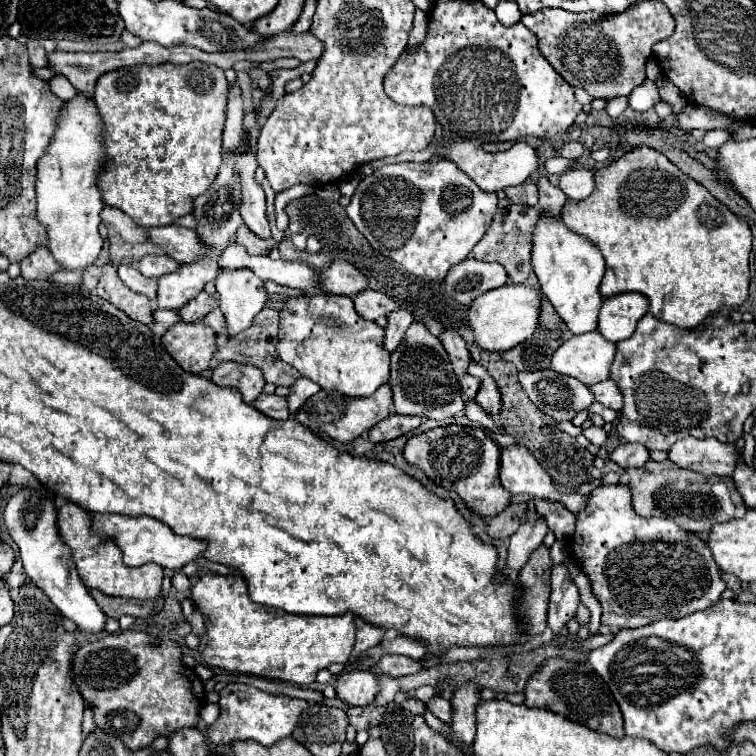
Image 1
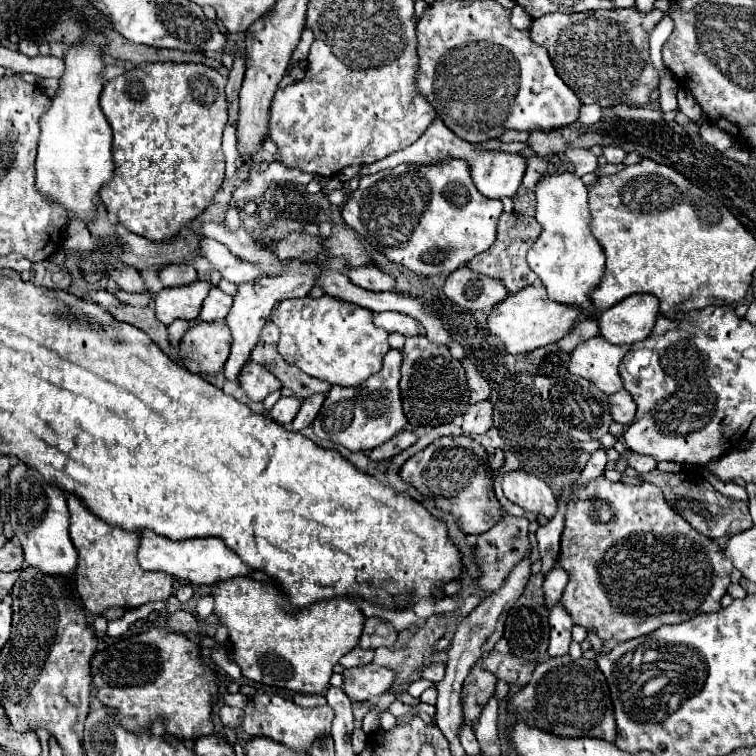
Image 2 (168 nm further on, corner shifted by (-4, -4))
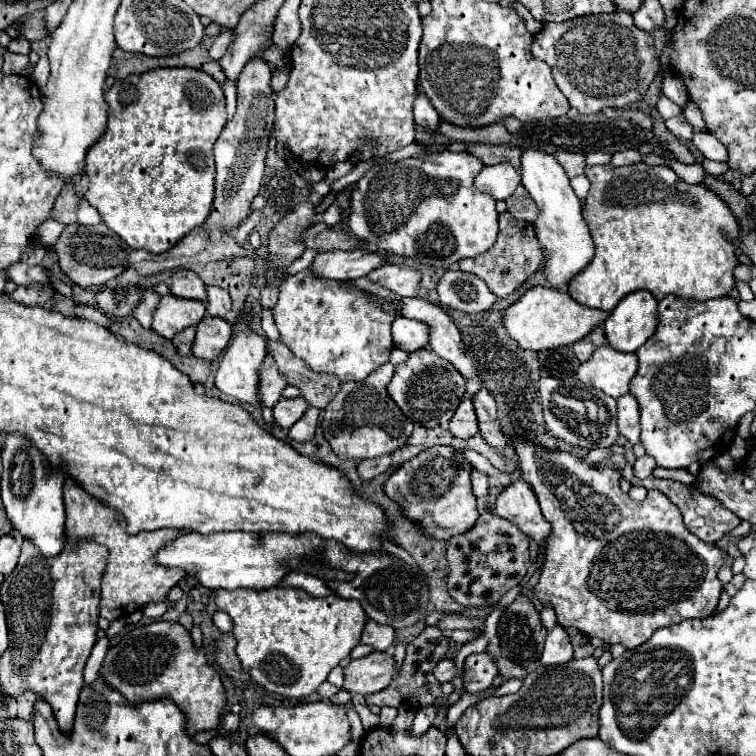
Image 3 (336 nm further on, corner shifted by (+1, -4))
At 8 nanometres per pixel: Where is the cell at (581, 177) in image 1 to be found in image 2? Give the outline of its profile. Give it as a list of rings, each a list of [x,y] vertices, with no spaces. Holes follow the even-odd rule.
[[[548,174],[536,188],[536,202],[536,220],[542,226],[542,234],[528,250],[528,266],[542,280],[550,300],[580,308],[582,314],[590,318],[594,310],[590,292],[594,292],[602,282],[606,256],[588,228],[588,188],[576,174]]]

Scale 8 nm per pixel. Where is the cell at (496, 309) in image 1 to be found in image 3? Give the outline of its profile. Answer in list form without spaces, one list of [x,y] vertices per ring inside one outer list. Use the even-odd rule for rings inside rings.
[[[545,286],[529,288],[515,304],[511,304],[503,316],[503,326],[509,336],[525,350],[551,350],[559,346],[571,346],[585,338],[593,328],[607,320],[607,312],[591,310],[577,304],[567,292],[559,292]]]

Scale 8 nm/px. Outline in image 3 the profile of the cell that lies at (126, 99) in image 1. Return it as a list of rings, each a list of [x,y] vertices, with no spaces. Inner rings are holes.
[[[155,68],[117,80],[105,94],[105,100],[109,106],[109,120],[105,134],[85,156],[89,188],[83,198],[97,208],[107,228],[127,242],[129,248],[145,248],[151,254],[163,254],[209,216],[215,192],[213,144],[227,122],[221,84],[209,74],[193,68]]]

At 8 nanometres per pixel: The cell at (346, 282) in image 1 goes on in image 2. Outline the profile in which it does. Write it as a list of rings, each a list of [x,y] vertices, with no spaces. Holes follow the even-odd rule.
[[[360,266],[360,268],[350,268],[346,272],[352,284],[372,290],[372,292],[384,292],[384,290],[394,290],[394,278],[390,274],[384,274],[376,266]]]

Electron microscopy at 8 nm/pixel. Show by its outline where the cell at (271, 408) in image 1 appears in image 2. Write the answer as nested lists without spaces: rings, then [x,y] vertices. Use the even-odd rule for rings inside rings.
[[[282,396],[282,398],[272,406],[270,418],[272,418],[274,422],[282,424],[282,426],[288,426],[288,424],[294,420],[298,408],[300,408],[300,400],[298,400],[296,396],[292,396],[292,398],[284,398],[284,396]]]

